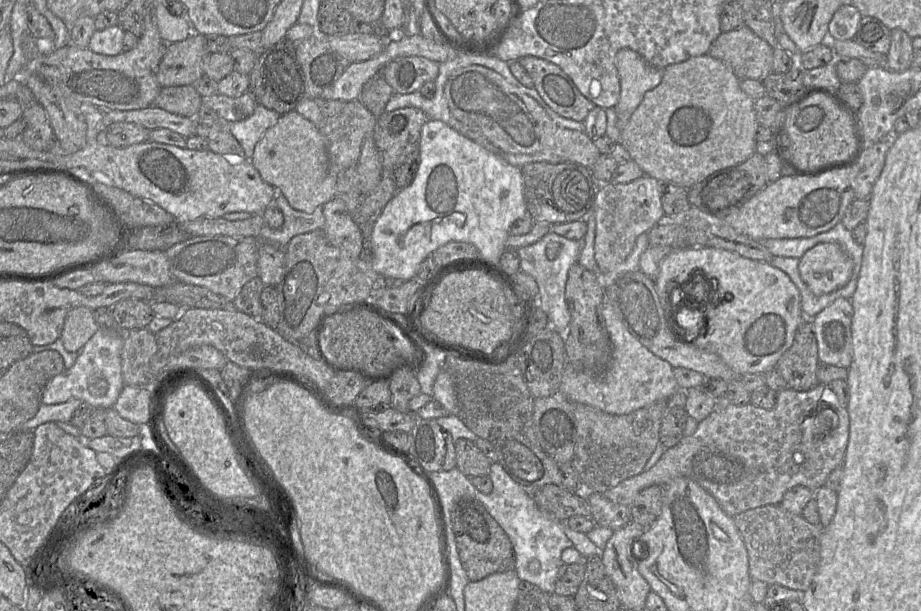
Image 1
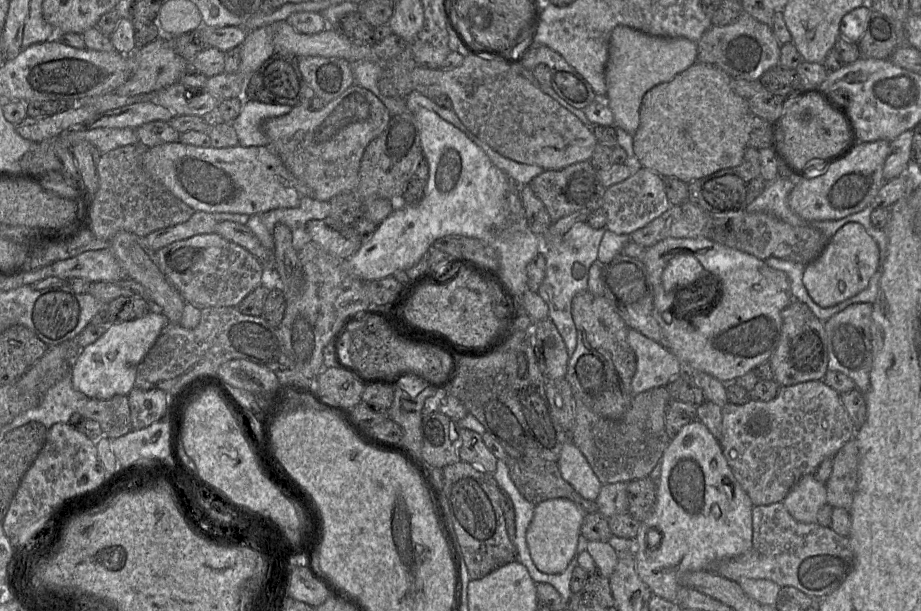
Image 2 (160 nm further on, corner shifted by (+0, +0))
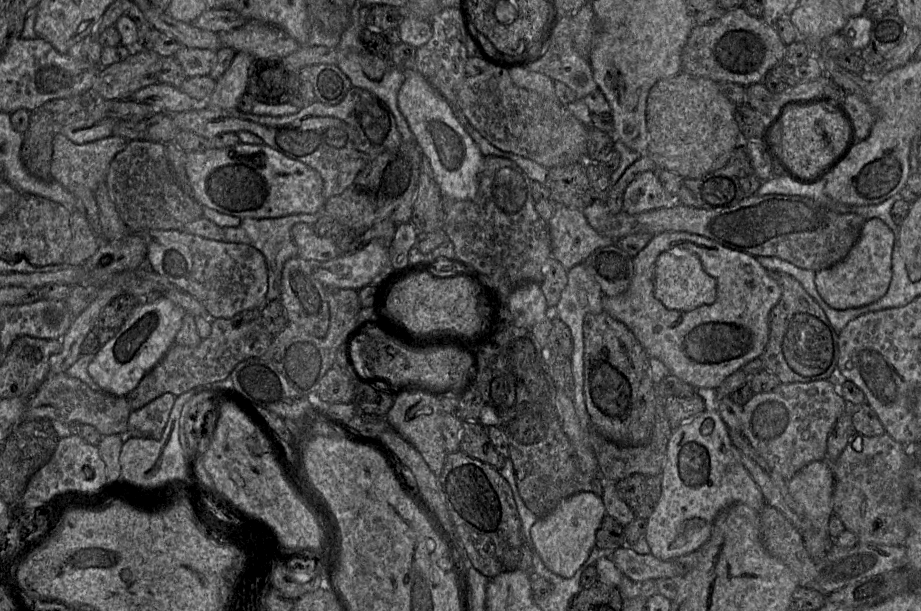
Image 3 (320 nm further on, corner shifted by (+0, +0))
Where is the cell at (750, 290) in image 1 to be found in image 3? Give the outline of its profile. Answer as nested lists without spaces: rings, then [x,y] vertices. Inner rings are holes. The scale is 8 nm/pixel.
[[[668,231],[655,235],[650,242],[635,256],[633,257],[634,275],[628,289],[618,296],[606,296],[603,295],[602,306],[605,312],[610,316],[624,323],[636,336],[637,340],[643,346],[649,357],[654,357],[661,360],[668,368],[670,374],[677,376],[688,384],[692,385],[696,389],[716,389],[726,377],[741,369],[749,361],[758,358],[763,353],[769,338],[769,317],[774,306],[779,302],[782,290],[777,281],[770,275],[767,269],[765,269],[753,256],[746,252],[740,252],[728,247],[725,247],[714,240],[707,237],[683,232],[683,231]],[[674,247],[682,247],[695,253],[702,264],[703,269],[707,274],[712,276],[716,282],[716,294],[715,299],[711,304],[705,304],[690,311],[678,311],[667,309],[654,295],[654,282],[655,282],[655,268],[656,260],[659,255]]]

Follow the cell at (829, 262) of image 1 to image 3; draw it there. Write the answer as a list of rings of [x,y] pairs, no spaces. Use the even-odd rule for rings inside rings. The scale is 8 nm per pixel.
[[[879,218],[867,219],[848,254],[834,265],[815,271],[815,285],[822,299],[833,309],[862,307],[882,298],[892,278],[893,231]]]

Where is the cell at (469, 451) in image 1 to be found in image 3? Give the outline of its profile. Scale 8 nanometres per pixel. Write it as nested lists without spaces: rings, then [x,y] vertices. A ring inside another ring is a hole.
[[[464,421],[460,450],[500,470],[505,464],[505,458],[496,451],[487,428],[478,421]]]

